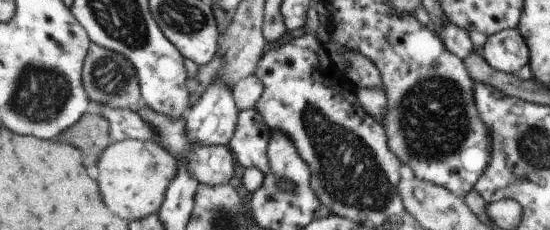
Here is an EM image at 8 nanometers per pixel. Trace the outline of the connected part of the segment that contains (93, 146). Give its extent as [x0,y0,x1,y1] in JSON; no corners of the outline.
[58,113,111,167]

